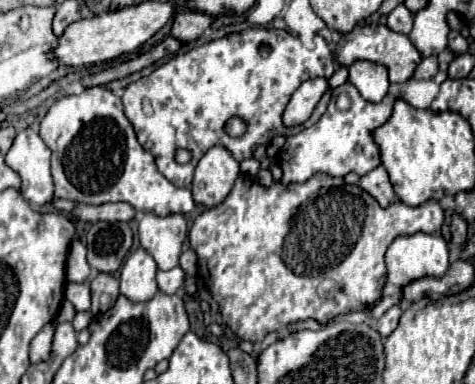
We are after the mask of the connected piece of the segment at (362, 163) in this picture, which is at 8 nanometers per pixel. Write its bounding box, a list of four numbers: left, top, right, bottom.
[279,83,401,183]

